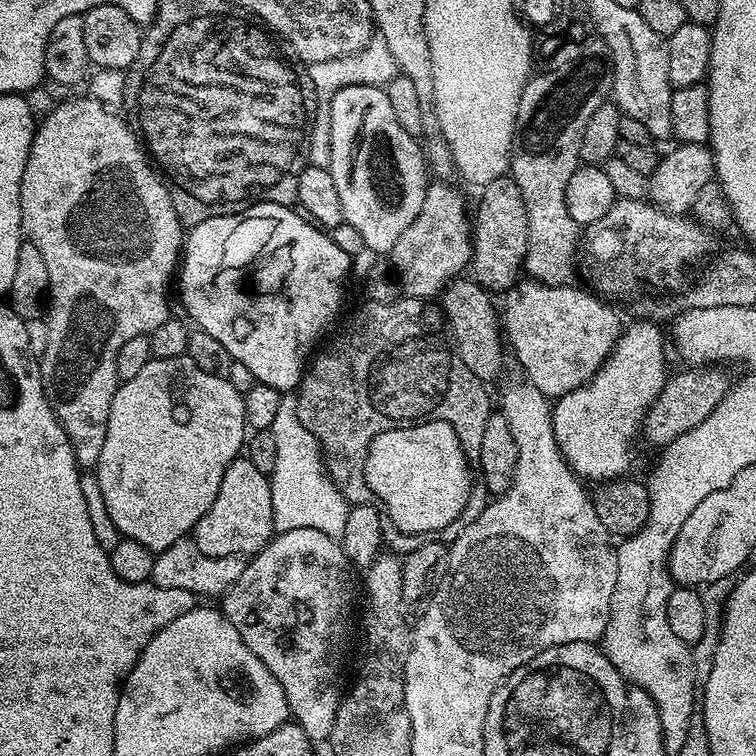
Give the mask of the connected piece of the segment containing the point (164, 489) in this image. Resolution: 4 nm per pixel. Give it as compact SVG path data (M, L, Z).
M188 355L146 362L135 378L123 381L112 395L106 442L102 442L94 469L110 522L118 526L123 539L138 542L153 554L174 546L214 506L222 474L241 455L245 444L244 398L227 378L206 374L206 370L194 366Z

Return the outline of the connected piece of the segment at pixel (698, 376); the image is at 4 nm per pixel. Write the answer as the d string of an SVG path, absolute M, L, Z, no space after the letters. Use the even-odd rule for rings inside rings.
M700 366L695 370L688 370L692 372L680 372L677 376L676 373L669 375L665 380L658 398L644 415L642 425L642 436L644 432L645 438L656 447L656 450L665 448L668 443L681 437L688 430L701 425L722 402L730 389L730 381L728 382L727 374L719 370L721 369L716 366Z

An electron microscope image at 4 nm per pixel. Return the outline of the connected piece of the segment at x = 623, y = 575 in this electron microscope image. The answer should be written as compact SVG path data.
M659 453L656 469L653 470L652 477L646 480L649 492L649 518L632 536L621 539L616 549L618 582L614 590L608 625L602 637L604 655L624 675L631 687L641 688L653 701L665 734L672 732L682 734L690 730L690 714L698 710L698 688L694 684L691 647L684 644L682 638L677 638L674 630L670 630L668 599L674 584L666 567L668 551L674 546L674 538L678 538L678 530L682 530L682 522L690 518L690 513L698 507L698 502L702 502L704 492L708 492L708 480L696 480L696 476L720 476L720 472L672 472L668 456Z

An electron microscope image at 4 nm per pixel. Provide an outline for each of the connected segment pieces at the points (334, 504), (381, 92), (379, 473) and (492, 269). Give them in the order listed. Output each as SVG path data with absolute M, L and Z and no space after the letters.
M281 395L278 415L274 417L270 430L274 434L278 453L274 470L270 473L273 529L277 533L286 530L322 530L322 534L339 540L346 530L346 514L350 505L328 477L324 459L320 457L319 442L298 419L295 395Z
M374 84L346 86L333 94L326 115L330 118L330 162L326 167L334 178L338 199L342 201L344 224L360 235L361 242L370 251L391 253L394 242L402 238L406 226L418 218L418 210L422 210L426 198L430 172L426 167L425 149L417 137L402 130L383 87Z
M419 421L384 431L372 439L364 474L387 519L405 533L438 531L461 519L470 496L470 464L448 422Z
M511 175L502 178L494 178L494 182L483 185L479 189L480 201L477 202L476 208L474 204L474 227L472 230L472 259L470 261L470 276L477 284L488 289L489 293L499 294L507 293L509 288L515 288L524 272L524 259L526 258L526 246L528 245L528 223L526 222L526 202L522 202L522 190L518 190L518 186L512 181Z

